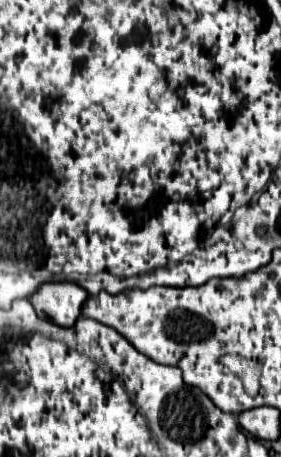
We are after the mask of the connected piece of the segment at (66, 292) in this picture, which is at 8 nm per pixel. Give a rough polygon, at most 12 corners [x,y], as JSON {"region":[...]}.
{"region":[[72,282],[40,284],[28,300],[38,316],[70,328],[88,294]]}

